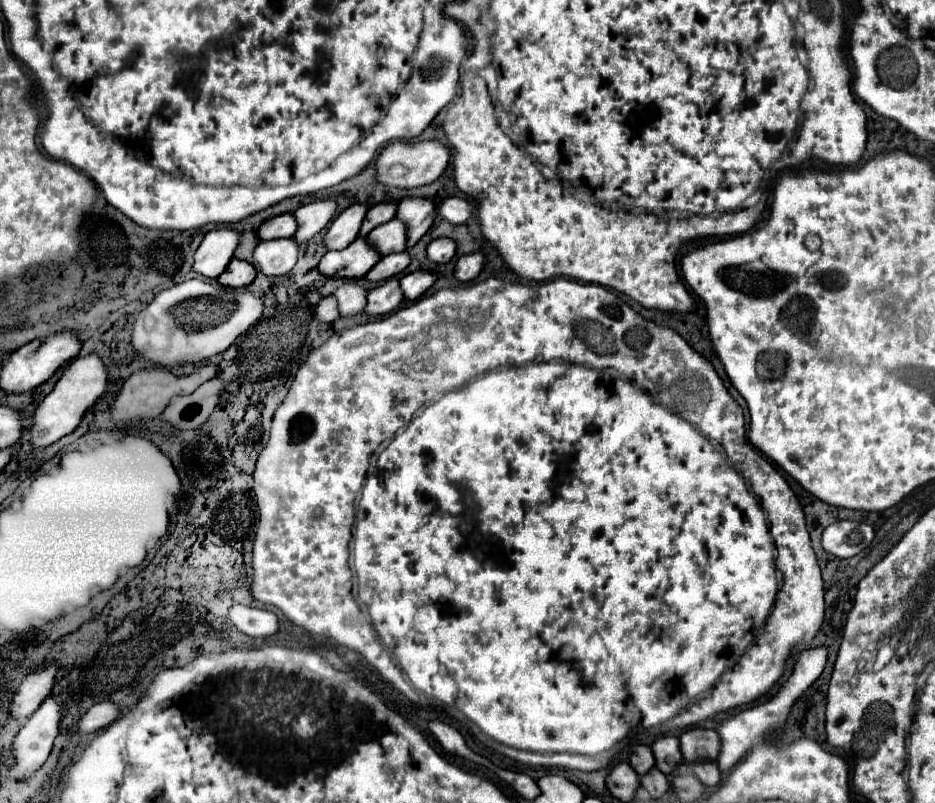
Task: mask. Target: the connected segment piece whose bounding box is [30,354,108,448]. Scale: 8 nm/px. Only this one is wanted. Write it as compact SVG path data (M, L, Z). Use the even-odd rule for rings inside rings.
M88 354L84 358L76 358L64 370L64 376L58 380L56 388L40 402L40 406L32 414L30 424L30 442L34 448L46 448L60 440L62 436L76 430L84 412L104 394L106 390L106 368L96 354Z

